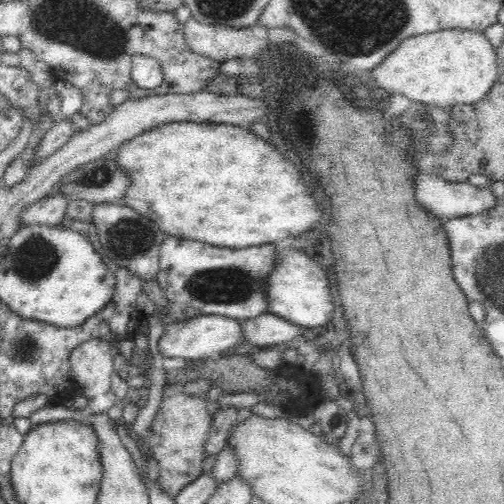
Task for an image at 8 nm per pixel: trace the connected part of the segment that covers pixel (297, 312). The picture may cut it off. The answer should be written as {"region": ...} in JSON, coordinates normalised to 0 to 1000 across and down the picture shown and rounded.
{"region":[[[587,492],[556,494],[548,504],[546,532],[520,563],[530,563],[526,583],[534,621],[603,653],[623,653],[655,643],[665,631],[665,609],[655,583],[655,560],[647,536],[607,500]]]}

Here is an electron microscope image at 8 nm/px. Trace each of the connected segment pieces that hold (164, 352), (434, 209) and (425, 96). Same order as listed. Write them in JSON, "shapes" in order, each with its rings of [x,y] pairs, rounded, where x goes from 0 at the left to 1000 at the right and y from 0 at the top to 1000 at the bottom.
{"shapes":[[[[409,623],[365,637],[325,645],[325,659],[313,679],[321,708],[361,708],[367,714],[431,712],[450,694],[478,681],[482,657],[476,637],[448,627]]],[[[837,343],[825,349],[825,397],[855,429],[873,433],[909,433],[909,429],[933,429],[950,421],[980,413],[988,401],[968,369],[944,369],[925,359],[891,359],[867,345]]],[[[893,56],[808,75],[736,143],[746,171],[843,208],[909,210],[956,198],[986,157],[984,101],[958,63]]]]}

